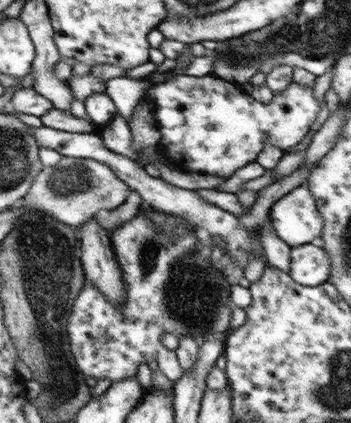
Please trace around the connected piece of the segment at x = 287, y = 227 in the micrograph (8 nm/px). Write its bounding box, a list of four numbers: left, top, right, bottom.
[269,184,323,246]

